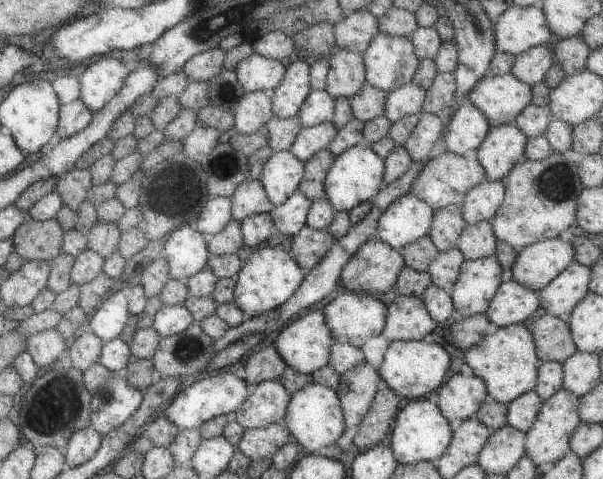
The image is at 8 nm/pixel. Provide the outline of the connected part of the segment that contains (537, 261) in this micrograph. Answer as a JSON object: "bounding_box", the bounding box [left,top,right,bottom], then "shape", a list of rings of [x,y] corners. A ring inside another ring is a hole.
{"bounding_box":[511,237,573,293],"shape":[[[559,237],[543,239],[523,247],[511,265],[512,281],[537,293],[573,260],[571,243]]]}

